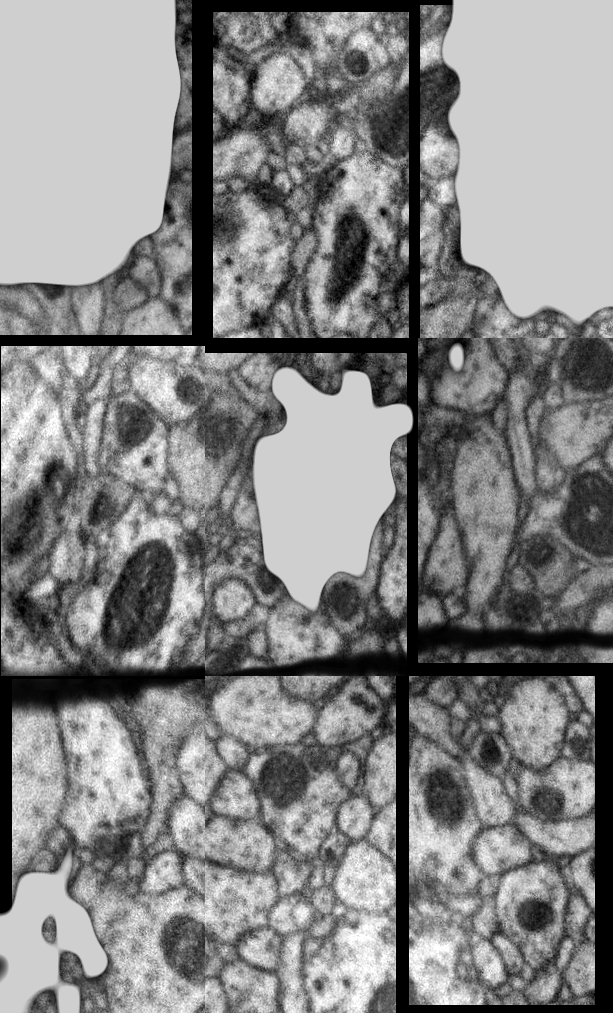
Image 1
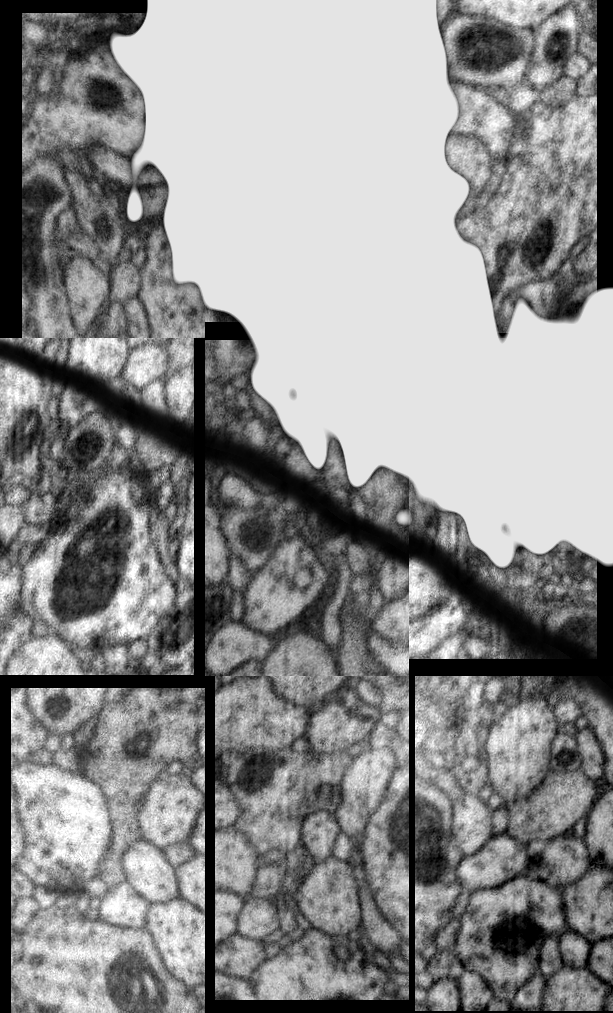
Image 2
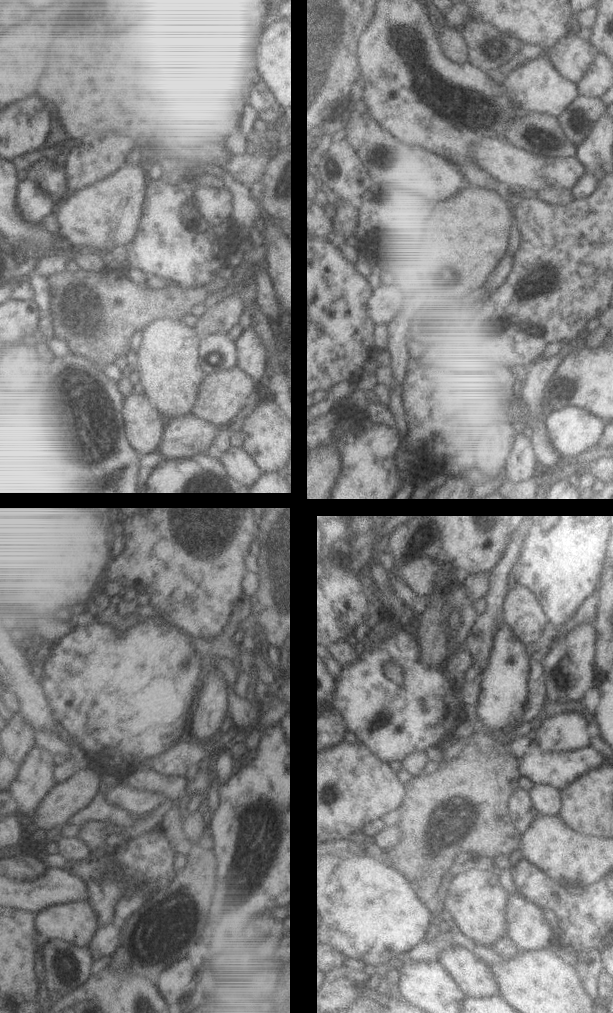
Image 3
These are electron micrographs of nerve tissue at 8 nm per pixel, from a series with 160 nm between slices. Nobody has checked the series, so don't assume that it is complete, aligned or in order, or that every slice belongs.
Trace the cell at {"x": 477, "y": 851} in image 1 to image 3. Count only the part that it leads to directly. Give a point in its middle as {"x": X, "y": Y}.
{"x": 187, "y": 437}

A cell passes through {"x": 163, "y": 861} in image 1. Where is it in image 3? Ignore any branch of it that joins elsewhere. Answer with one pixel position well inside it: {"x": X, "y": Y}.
{"x": 430, "y": 986}

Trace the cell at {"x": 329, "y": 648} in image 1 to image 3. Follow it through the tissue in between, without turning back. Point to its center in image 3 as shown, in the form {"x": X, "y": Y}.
{"x": 569, "y": 731}

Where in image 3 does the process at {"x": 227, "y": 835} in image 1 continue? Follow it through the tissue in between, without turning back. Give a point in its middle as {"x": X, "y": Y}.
{"x": 549, "y": 993}

